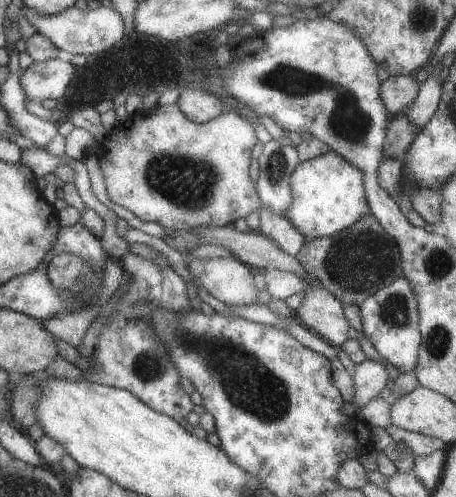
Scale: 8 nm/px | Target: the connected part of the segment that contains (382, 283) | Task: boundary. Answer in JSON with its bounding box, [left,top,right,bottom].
[295,214,403,305]

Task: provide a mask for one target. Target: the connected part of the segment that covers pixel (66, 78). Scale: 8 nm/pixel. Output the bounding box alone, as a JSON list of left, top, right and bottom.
[19,59,75,103]

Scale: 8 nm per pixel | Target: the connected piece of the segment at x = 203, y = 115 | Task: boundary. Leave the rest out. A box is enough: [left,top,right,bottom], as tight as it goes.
[177,88,223,123]

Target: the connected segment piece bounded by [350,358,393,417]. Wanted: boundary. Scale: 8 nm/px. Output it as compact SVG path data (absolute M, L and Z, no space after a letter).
M366 358L362 363L357 364L356 370L352 373L354 398L350 403L357 406L355 416L357 417L366 403L380 396L393 372L388 372L382 362Z

